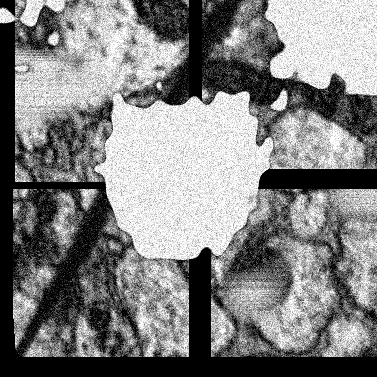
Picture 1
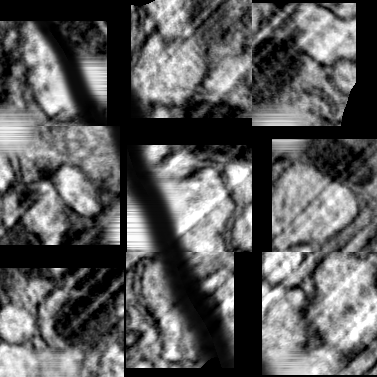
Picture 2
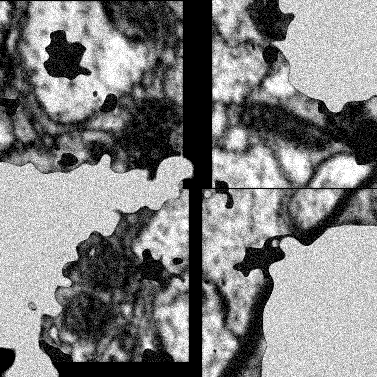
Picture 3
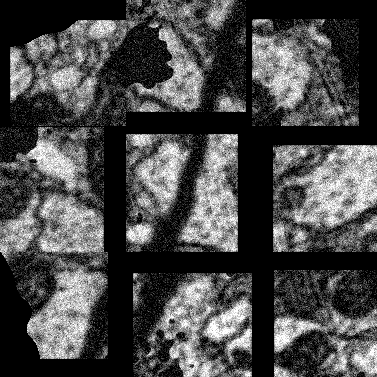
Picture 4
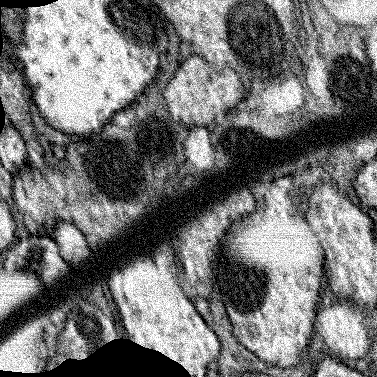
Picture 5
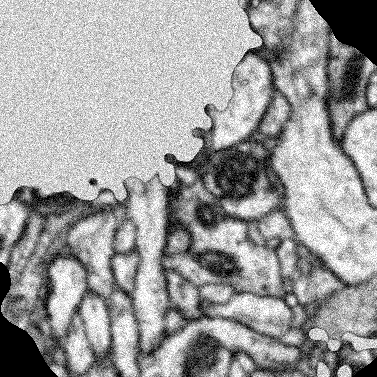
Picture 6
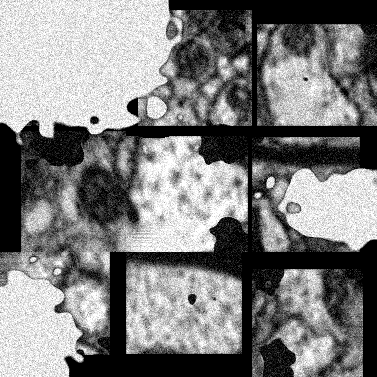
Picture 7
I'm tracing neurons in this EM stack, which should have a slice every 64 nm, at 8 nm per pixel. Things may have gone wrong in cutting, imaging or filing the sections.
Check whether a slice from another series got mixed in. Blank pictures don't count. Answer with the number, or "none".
6

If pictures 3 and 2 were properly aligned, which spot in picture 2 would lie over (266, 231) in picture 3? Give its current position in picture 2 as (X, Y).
(197, 251)

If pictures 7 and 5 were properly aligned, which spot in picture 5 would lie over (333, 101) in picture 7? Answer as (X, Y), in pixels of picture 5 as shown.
(192, 328)

